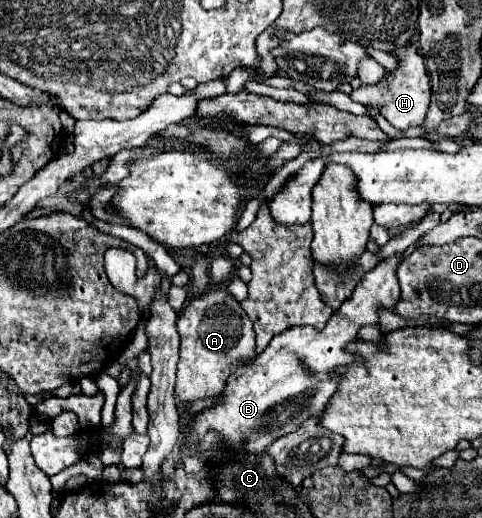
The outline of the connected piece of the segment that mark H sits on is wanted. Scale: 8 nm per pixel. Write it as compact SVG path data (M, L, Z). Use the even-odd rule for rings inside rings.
M411 44L401 50L395 50L395 54L399 58L399 70L391 72L387 80L375 86L361 86L359 90L353 90L351 98L365 106L379 108L385 120L397 130L407 130L411 126L423 126L427 108L431 104L431 86L429 86L427 70L423 66L423 58L417 54L417 48Z

